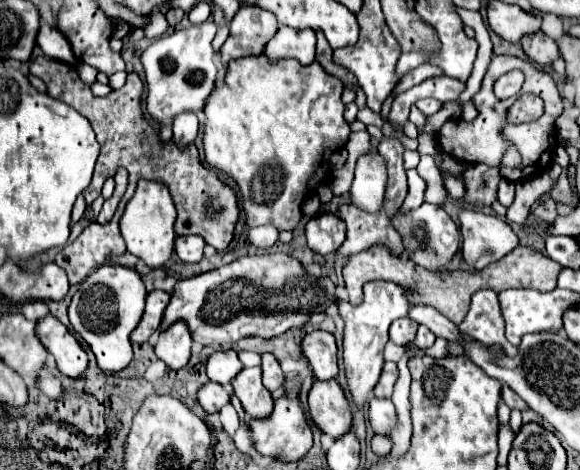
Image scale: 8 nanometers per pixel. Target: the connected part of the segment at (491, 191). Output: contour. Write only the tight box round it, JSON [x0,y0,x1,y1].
[463,165,501,207]

